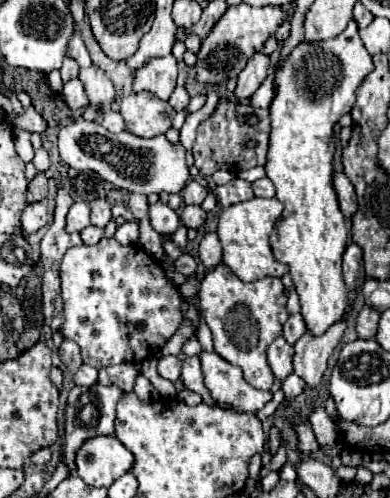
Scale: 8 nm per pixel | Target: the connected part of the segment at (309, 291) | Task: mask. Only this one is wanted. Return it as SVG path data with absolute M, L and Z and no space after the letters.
M354 20L346 26L344 32L330 40L320 42L300 42L274 72L274 100L270 104L270 146L266 176L276 186L276 198L284 204L284 212L278 218L274 232L270 234L270 244L274 258L282 264L288 264L290 276L294 280L296 292L302 304L302 316L310 332L320 336L338 322L346 310L346 284L342 280L342 256L346 250L346 222L338 206L336 190L332 184L334 176L334 126L340 116L352 110L356 100L356 90L362 80L374 70L372 56L364 48L362 38L358 36L358 26Z

